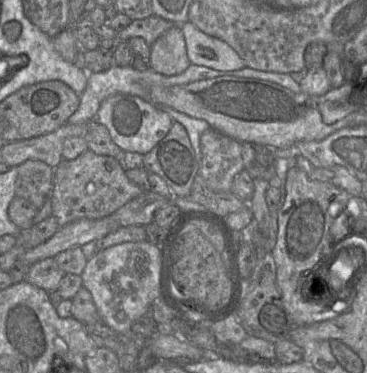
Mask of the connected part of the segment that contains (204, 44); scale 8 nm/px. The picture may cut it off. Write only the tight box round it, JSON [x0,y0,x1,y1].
[181,22,246,71]

